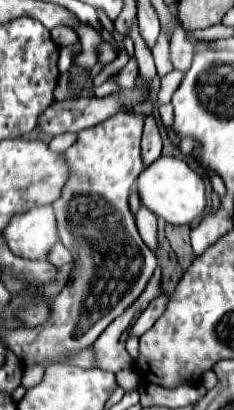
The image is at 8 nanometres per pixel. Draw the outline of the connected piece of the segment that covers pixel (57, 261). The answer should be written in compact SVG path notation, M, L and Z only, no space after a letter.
M57 243L57 245L53 247L53 251L49 253L47 259L49 259L55 267L63 267L63 265L73 263L73 255L71 255L71 251L69 251L65 245L61 245L61 243Z

